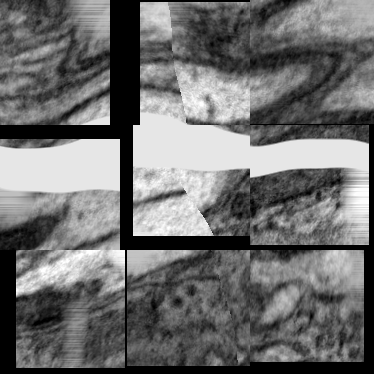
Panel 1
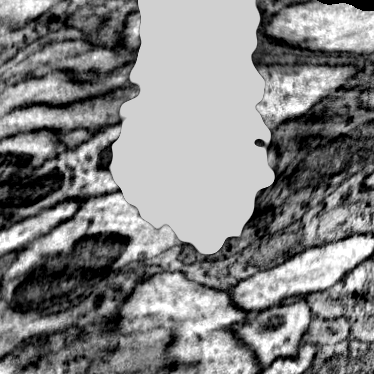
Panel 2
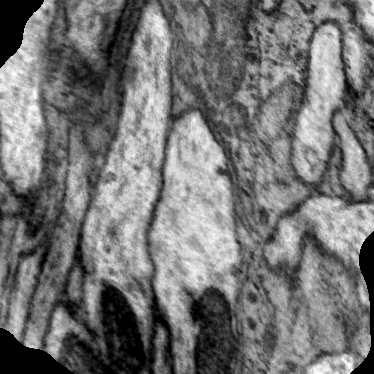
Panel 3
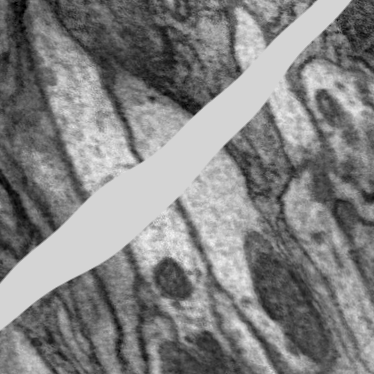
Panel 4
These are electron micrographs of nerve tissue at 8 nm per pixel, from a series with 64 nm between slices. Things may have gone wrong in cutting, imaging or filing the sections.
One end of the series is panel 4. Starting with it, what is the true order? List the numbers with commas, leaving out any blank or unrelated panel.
4, 2, 3, 1

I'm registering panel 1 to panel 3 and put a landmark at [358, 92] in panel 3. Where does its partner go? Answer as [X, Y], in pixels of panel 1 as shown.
[313, 319]

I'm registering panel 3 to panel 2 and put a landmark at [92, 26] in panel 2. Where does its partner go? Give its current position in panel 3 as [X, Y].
[2, 193]

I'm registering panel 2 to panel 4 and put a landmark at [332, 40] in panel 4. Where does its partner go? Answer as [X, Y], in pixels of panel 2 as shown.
[328, 340]

